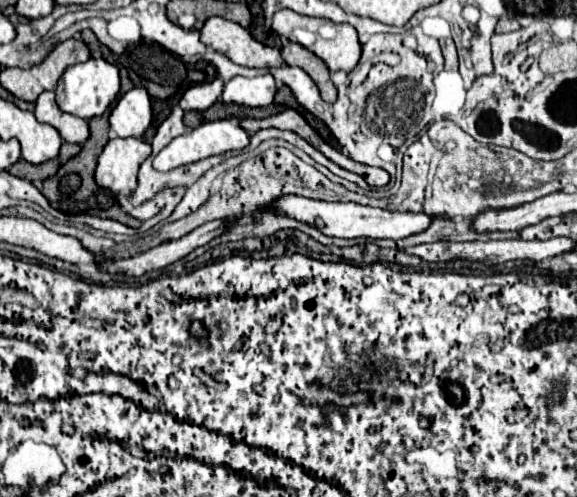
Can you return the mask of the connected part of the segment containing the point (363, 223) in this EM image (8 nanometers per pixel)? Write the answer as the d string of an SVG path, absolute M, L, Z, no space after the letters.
M284 196L276 202L276 208L272 208L276 214L284 214L288 218L294 218L302 224L310 224L318 228L326 236L338 236L338 238L406 238L410 234L422 232L430 224L430 216L426 214L412 214L412 212L390 212L382 208L366 208L356 204L332 204L332 202L314 202L306 198L296 196Z

